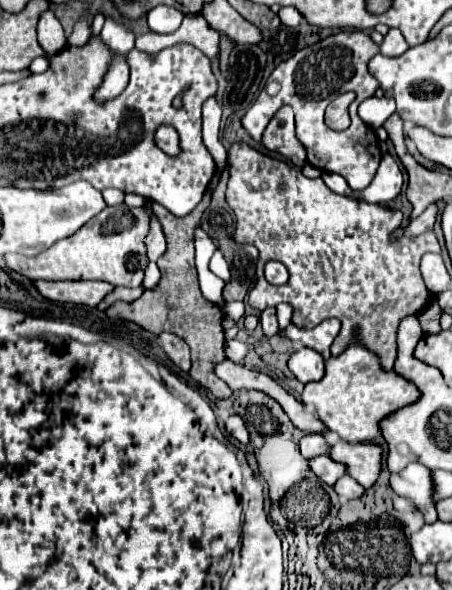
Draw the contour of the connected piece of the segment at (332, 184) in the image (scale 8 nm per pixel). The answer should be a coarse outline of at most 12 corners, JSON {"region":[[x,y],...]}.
{"region":[[322,172],[322,180],[330,190],[354,196],[348,182],[332,172]]}

